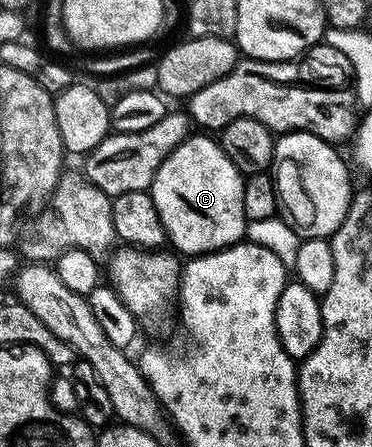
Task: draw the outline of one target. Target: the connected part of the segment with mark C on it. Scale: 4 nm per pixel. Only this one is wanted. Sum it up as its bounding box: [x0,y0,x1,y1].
[150,133,246,257]

